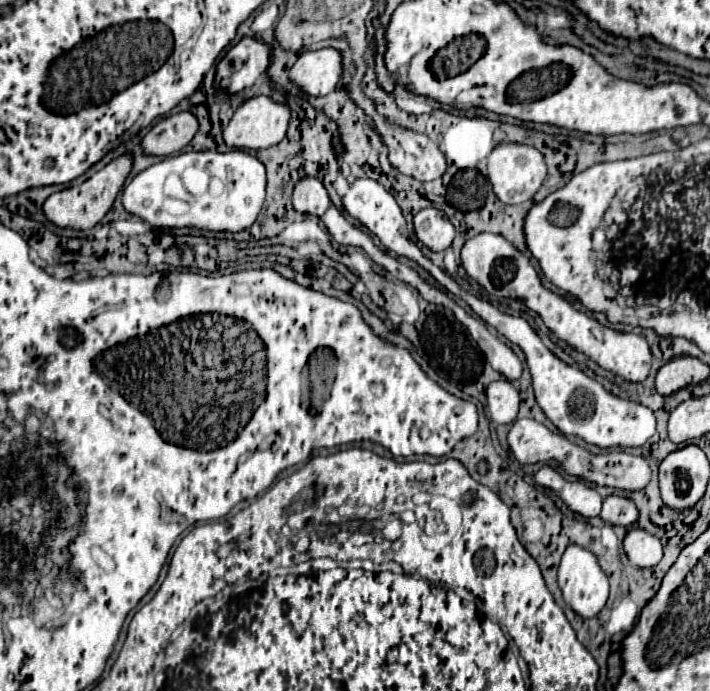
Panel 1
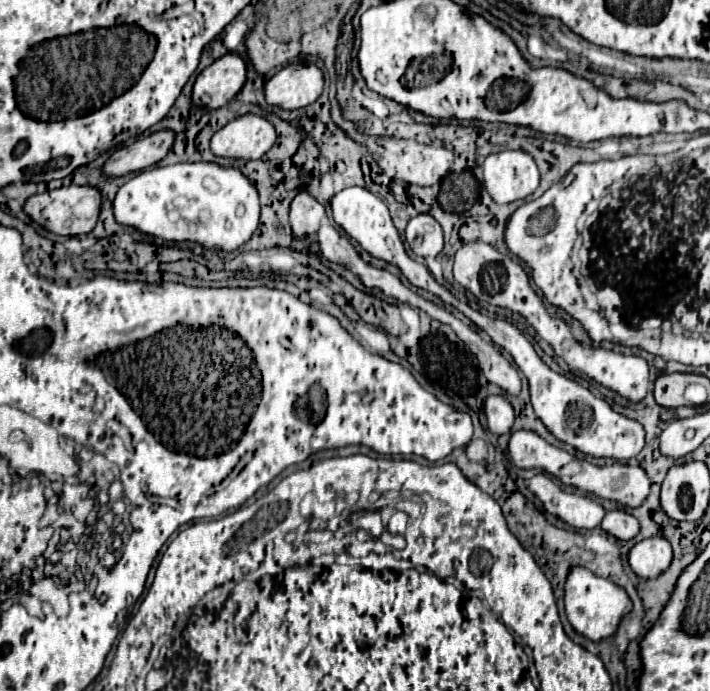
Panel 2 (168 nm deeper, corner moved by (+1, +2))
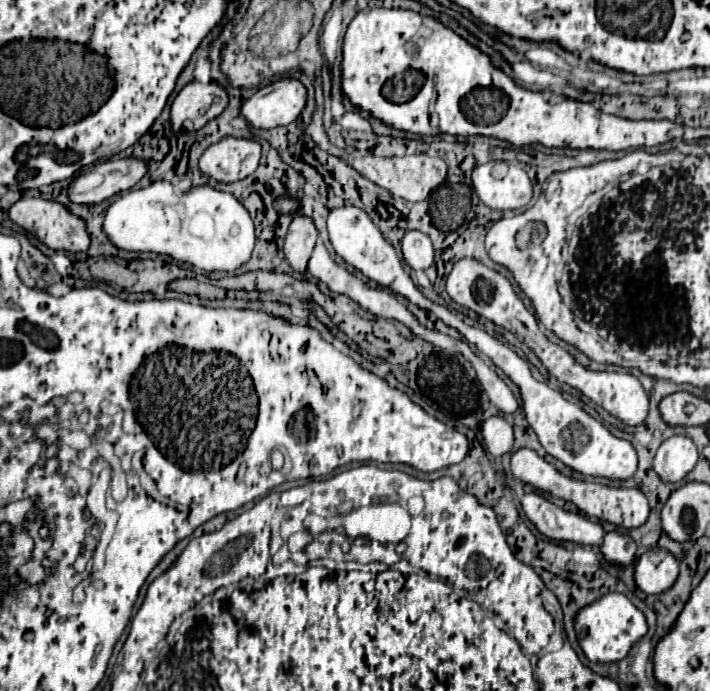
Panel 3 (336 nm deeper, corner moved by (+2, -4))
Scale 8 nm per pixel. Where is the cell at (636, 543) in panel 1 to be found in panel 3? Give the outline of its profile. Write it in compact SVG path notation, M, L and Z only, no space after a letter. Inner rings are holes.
M665 549L645 551L635 563L635 583L647 595L657 595L673 587L679 575L677 559Z

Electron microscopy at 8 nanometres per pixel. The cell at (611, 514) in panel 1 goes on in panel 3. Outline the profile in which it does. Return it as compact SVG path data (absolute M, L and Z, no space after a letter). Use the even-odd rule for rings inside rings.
M617 531L607 533L601 545L601 553L605 561L615 567L629 567L635 561L635 551L637 551L635 541L629 535Z

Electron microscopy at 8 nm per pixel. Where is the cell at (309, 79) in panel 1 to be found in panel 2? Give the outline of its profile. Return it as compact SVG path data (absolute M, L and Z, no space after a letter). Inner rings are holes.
M298 61L280 69L264 87L266 101L282 109L300 109L314 103L324 91L324 75L316 63Z

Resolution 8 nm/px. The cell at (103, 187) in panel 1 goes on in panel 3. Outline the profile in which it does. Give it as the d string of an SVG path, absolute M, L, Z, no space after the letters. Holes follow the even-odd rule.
M23 197L17 203L9 207L9 219L23 227L25 231L33 233L43 245L55 251L67 251L67 253L81 253L89 249L89 235L85 231L85 223L69 213L61 203L57 201L47 201L47 199L37 199L37 197Z

